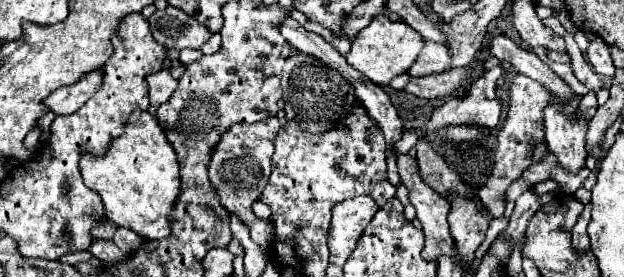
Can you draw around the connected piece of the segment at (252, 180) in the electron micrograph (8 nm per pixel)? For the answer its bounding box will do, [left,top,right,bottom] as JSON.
[209,118,281,248]

